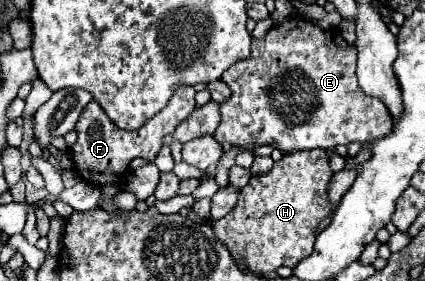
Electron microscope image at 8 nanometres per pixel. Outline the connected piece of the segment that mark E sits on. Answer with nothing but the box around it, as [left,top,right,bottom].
[213,16,393,154]

